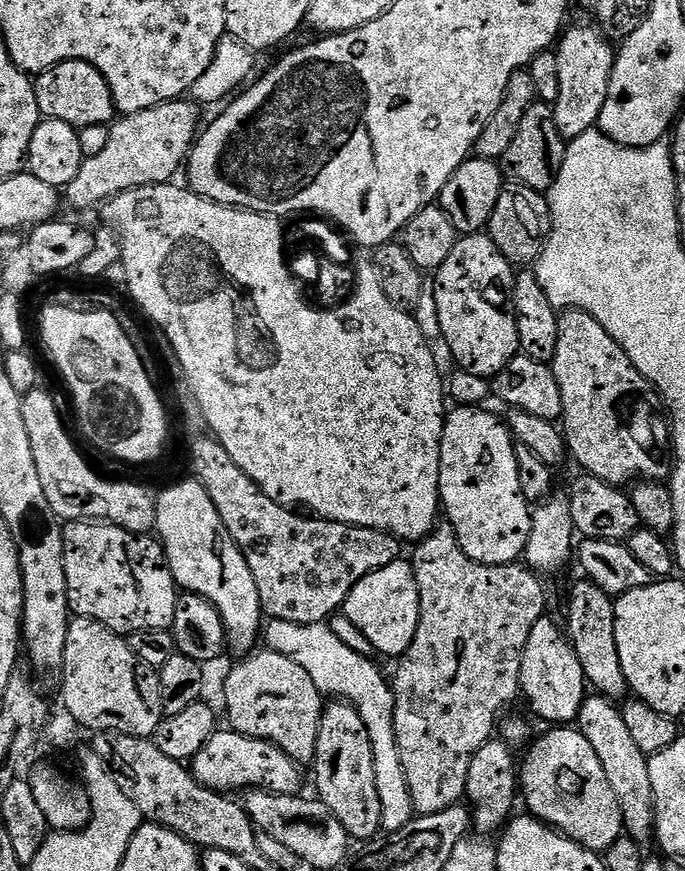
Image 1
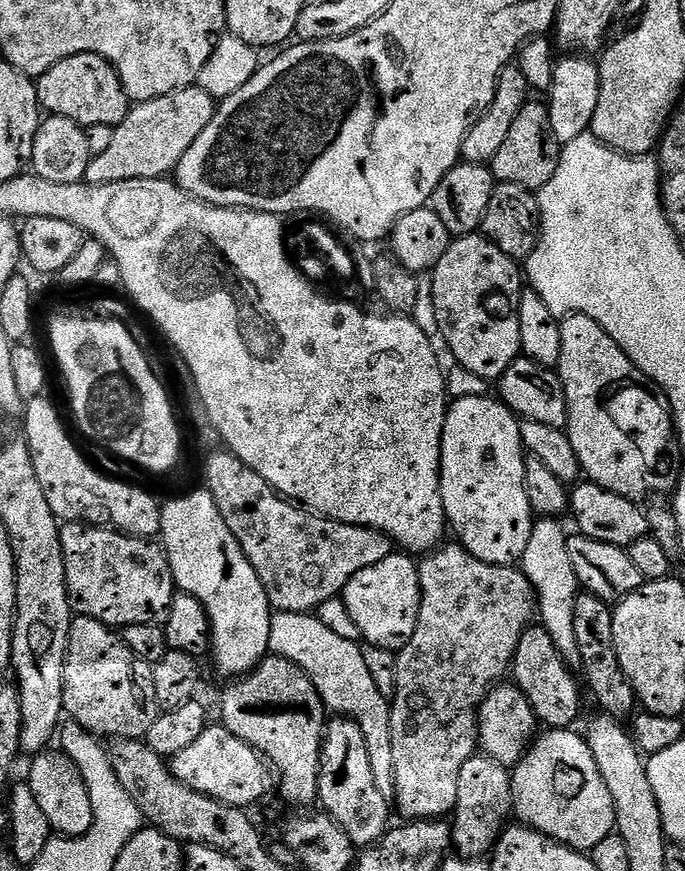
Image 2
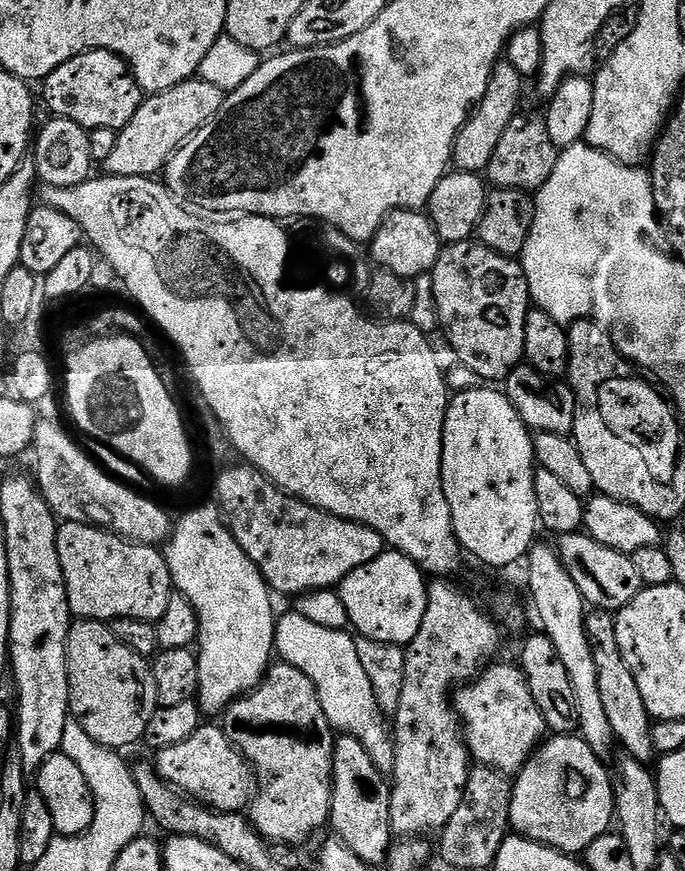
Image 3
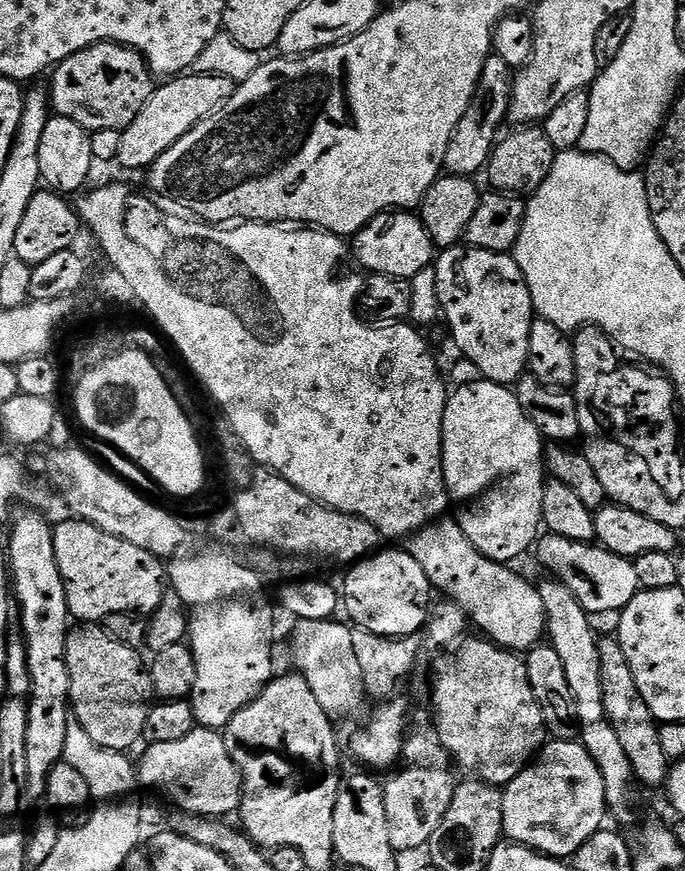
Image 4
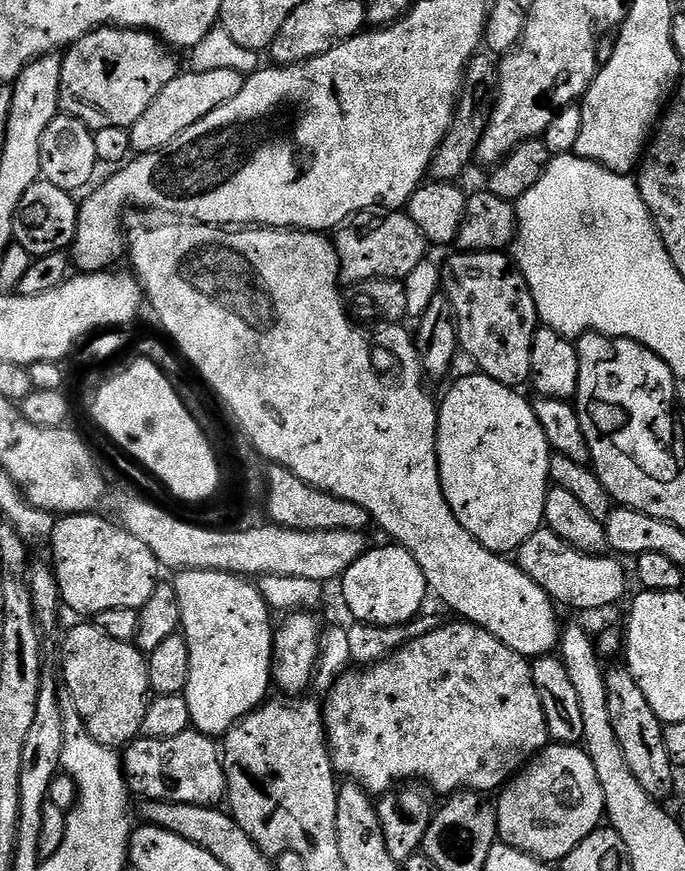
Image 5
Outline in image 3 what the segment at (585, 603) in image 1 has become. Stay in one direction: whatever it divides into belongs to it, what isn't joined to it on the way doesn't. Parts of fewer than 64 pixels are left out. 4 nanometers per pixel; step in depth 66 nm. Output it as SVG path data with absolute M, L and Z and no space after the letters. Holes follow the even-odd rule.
M592 610L585 615L584 621L586 638L594 654L594 666L598 666L598 691L602 694L602 706L606 710L615 743L619 747L621 744L625 748L623 751L638 762L651 765L658 756L652 737L654 721L646 710L646 702L642 702L642 694L638 691L638 682L634 682L634 674L630 674L630 666L626 666L626 658L622 658L622 650L618 650L616 617L610 612Z

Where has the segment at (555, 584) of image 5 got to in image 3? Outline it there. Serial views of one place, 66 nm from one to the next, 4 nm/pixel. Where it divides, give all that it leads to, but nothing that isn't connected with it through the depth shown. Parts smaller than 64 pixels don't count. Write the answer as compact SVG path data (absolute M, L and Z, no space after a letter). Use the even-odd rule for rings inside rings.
M583 531L559 537L554 547L570 578L574 578L574 586L578 586L585 605L615 614L640 593L642 585L638 578L638 569L634 567L630 556L594 542L594 538L590 538Z

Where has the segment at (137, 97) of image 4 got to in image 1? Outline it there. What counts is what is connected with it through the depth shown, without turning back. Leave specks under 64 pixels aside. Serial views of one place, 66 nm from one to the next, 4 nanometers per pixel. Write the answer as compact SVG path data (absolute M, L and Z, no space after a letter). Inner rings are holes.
M86 60L62 62L58 66L51 68L49 72L39 73L35 85L38 106L47 119L61 120L67 124L73 124L78 130L95 124L111 125L117 119L116 99L112 96L108 79L104 77L103 72L99 72L93 64L88 63Z

